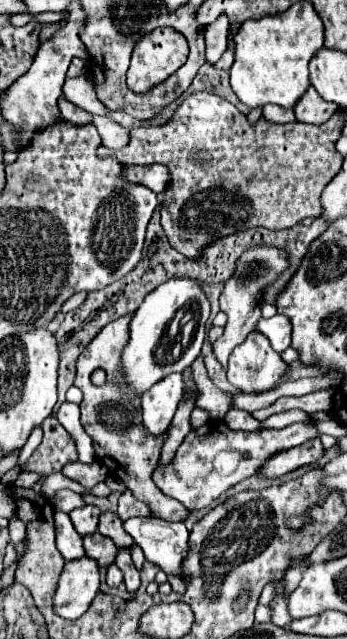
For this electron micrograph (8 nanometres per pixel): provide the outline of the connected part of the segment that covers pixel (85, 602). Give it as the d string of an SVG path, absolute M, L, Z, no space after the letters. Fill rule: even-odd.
M69 561L59 577L53 611L63 619L79 619L91 605L99 591L99 567L95 561Z

